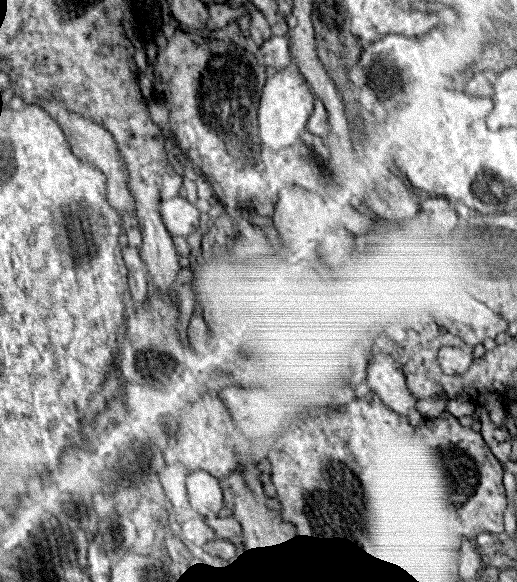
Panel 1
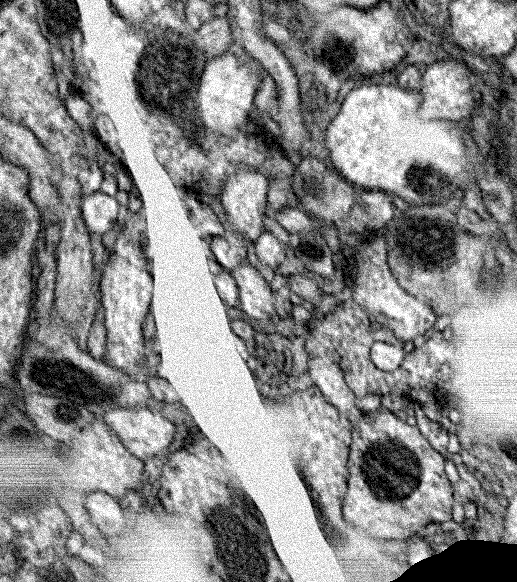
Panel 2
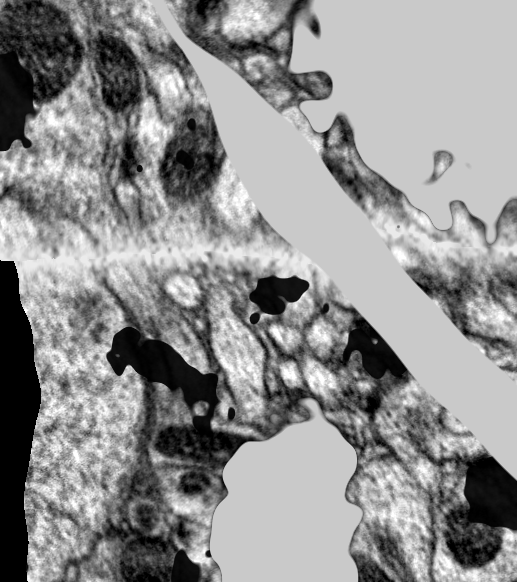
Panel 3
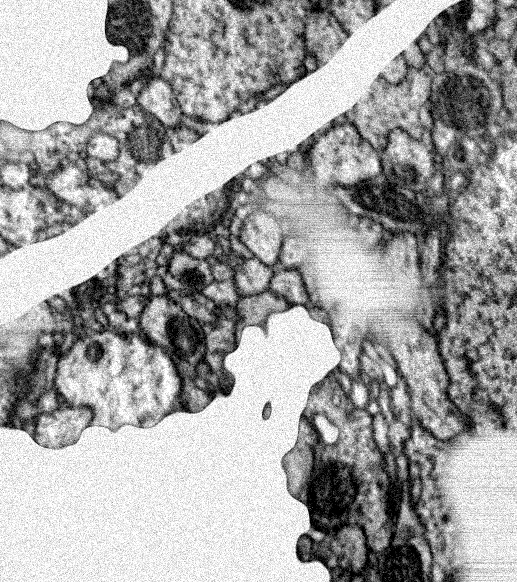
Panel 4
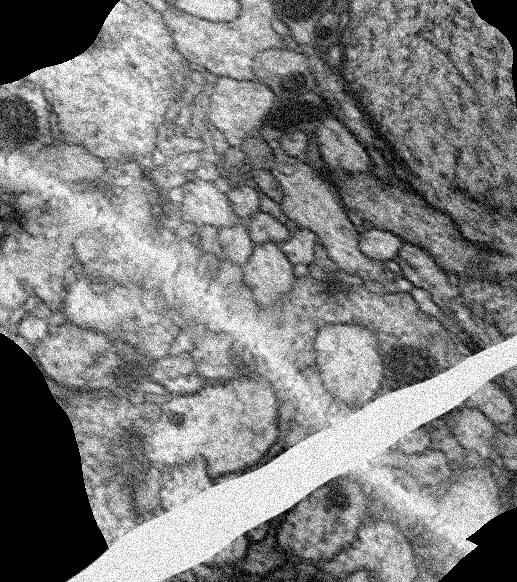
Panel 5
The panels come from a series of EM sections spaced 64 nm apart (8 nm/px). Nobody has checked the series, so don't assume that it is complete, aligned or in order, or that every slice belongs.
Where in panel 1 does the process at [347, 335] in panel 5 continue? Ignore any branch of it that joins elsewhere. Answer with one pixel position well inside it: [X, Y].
[287, 103]

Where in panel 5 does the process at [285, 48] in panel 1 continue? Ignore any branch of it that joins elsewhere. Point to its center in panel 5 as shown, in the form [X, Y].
[411, 439]

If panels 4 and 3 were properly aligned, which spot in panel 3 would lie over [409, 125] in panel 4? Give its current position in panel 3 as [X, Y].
[196, 532]

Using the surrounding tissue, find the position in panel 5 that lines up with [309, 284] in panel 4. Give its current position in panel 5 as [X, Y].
[279, 217]

